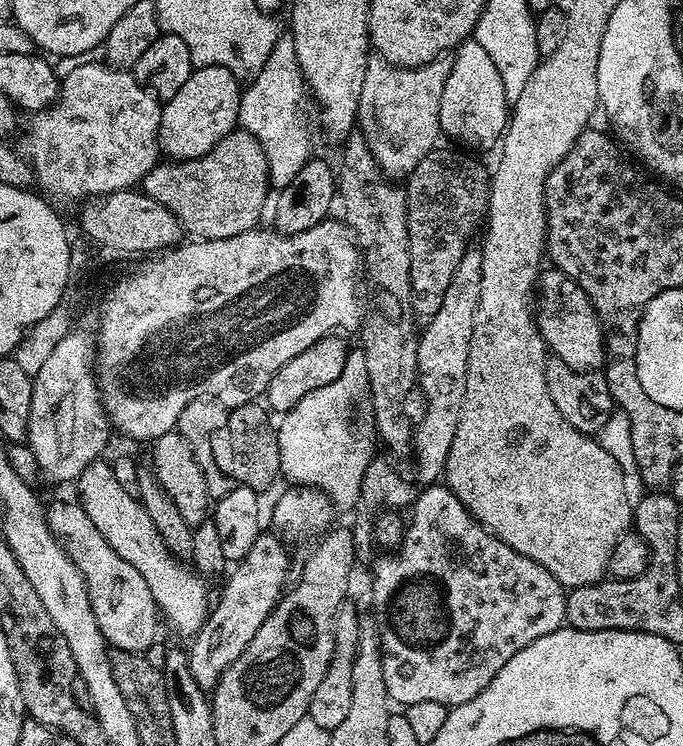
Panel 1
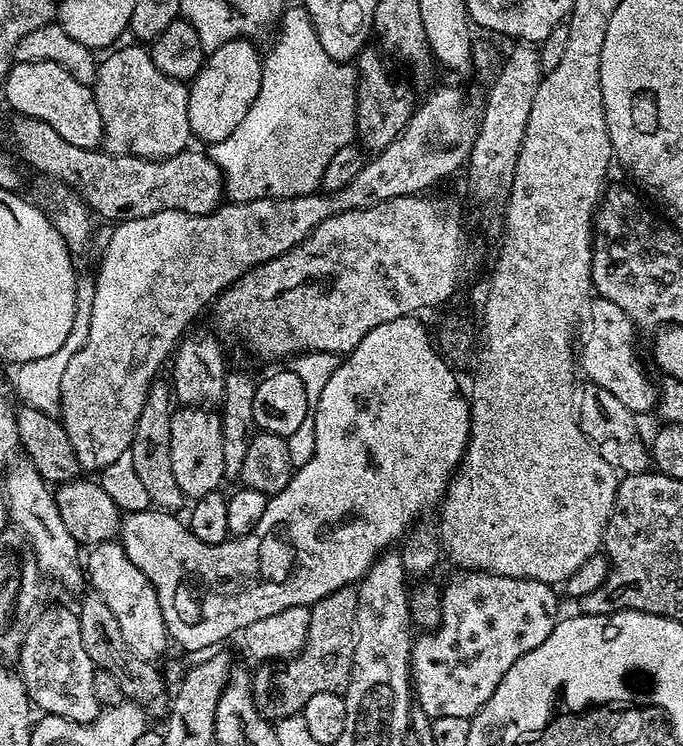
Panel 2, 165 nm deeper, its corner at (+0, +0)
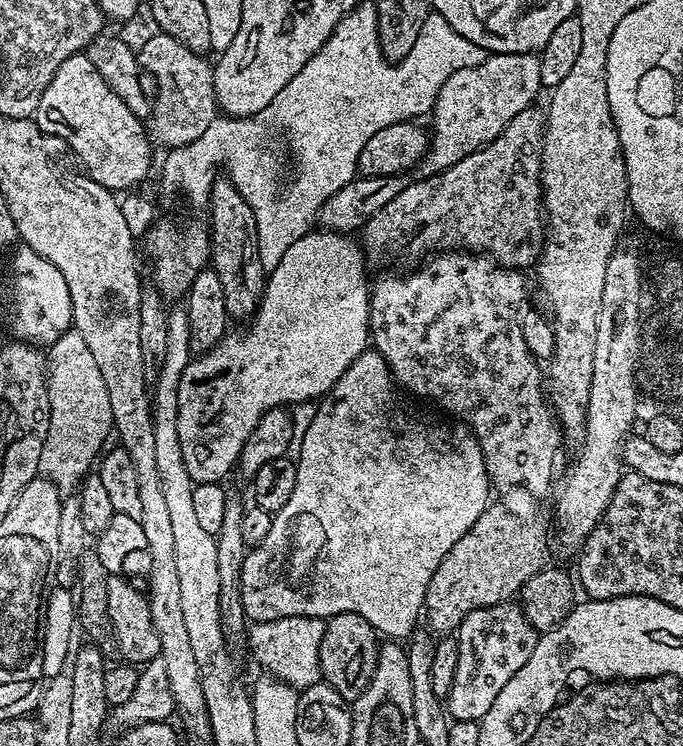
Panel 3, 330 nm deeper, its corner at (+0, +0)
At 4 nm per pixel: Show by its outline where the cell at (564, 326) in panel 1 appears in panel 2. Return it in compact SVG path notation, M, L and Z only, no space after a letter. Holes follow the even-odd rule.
M596 296L591 301L592 324L584 328L584 337L578 340L578 368L588 375L591 383L602 386L622 402L633 414L648 412L657 407L658 388L655 383L648 381L644 368L640 365L640 356L636 353L636 335L638 329L632 319L614 302Z

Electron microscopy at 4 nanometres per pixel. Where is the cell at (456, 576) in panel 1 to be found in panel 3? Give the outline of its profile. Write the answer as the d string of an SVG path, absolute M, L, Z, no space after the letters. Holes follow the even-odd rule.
M505 602L467 612L460 622L458 639L458 668L446 697L448 715L452 720L479 722L490 706L494 706L494 698L498 698L502 686L506 686L506 682L526 666L526 658L534 654L538 633L524 617L519 603Z

